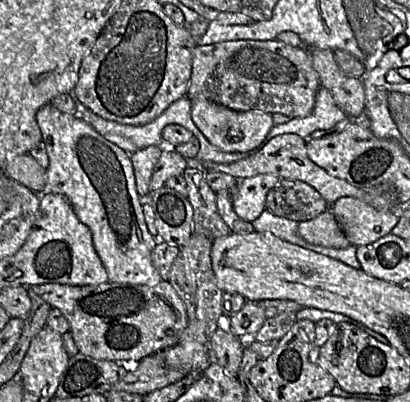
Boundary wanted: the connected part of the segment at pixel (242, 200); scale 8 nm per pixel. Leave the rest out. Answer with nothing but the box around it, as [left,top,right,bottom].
[234,173,281,222]

